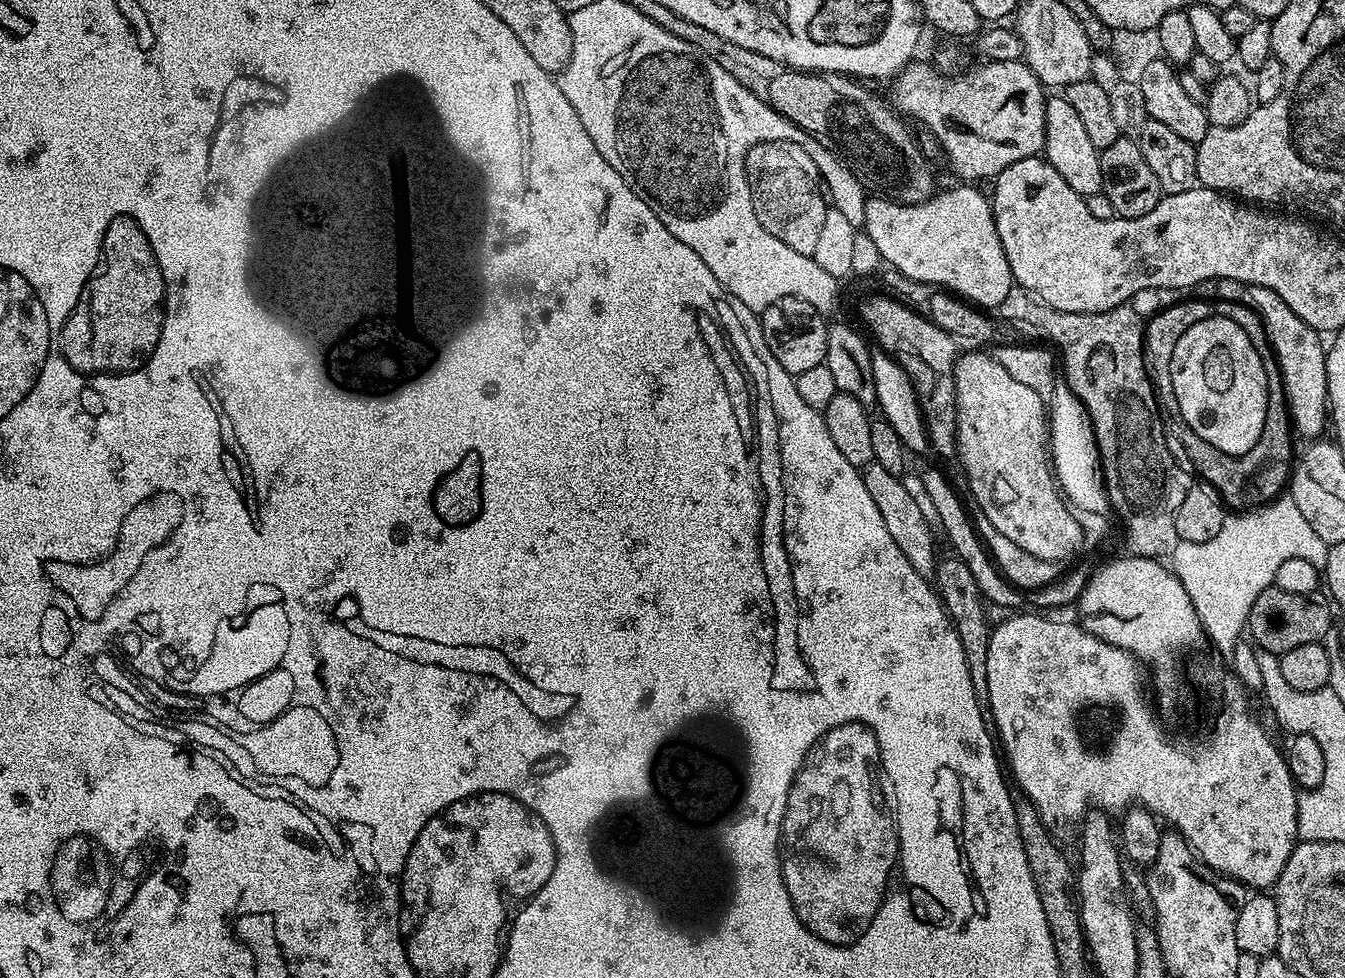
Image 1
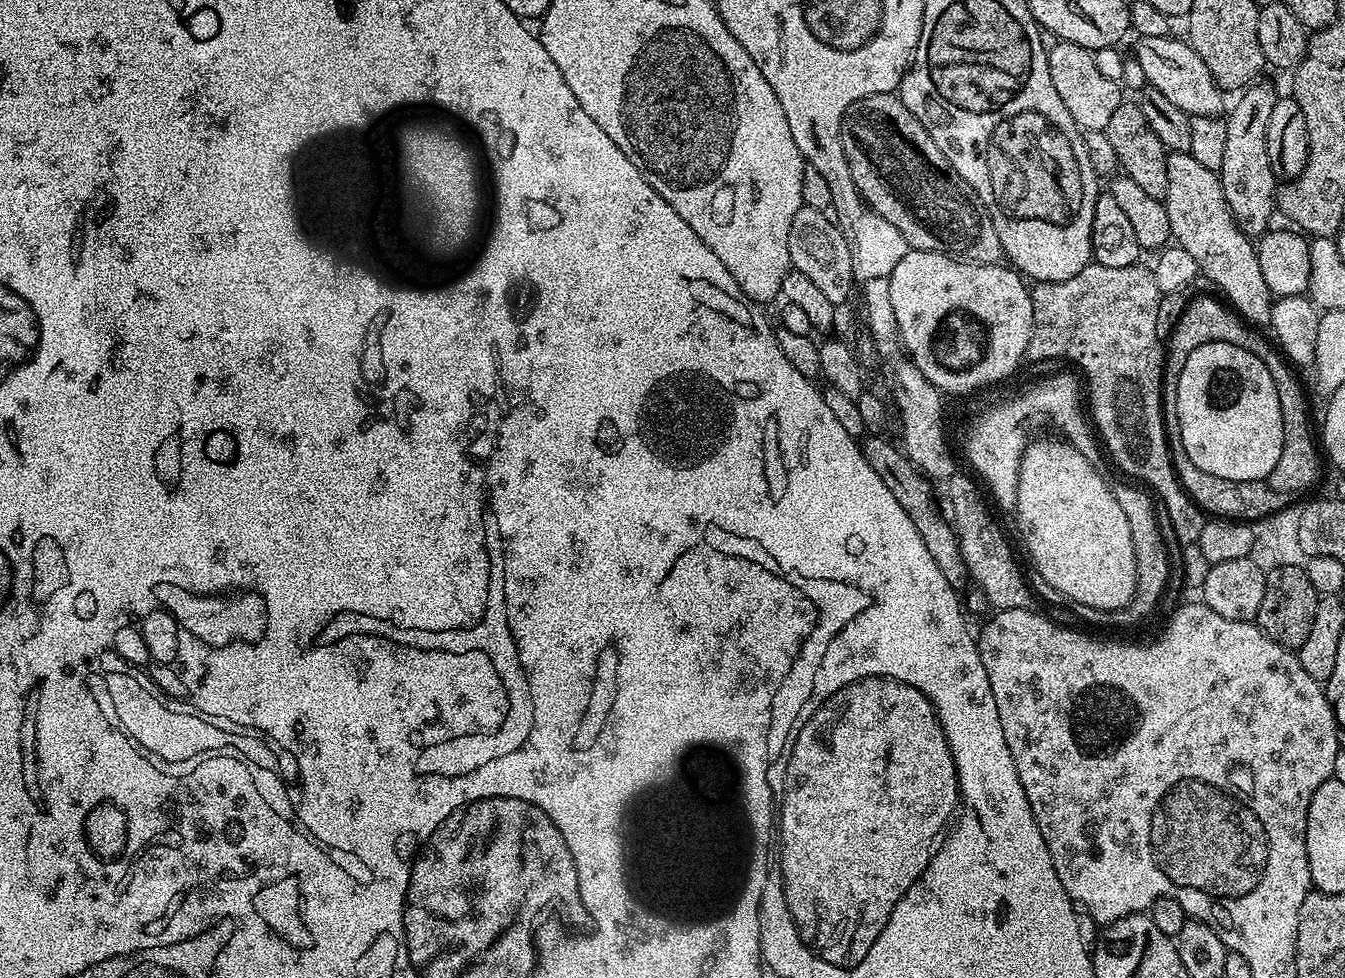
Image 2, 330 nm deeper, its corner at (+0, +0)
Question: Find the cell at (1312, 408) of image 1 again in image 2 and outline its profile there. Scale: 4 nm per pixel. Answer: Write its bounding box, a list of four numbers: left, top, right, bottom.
[1163,152,1274,326]

